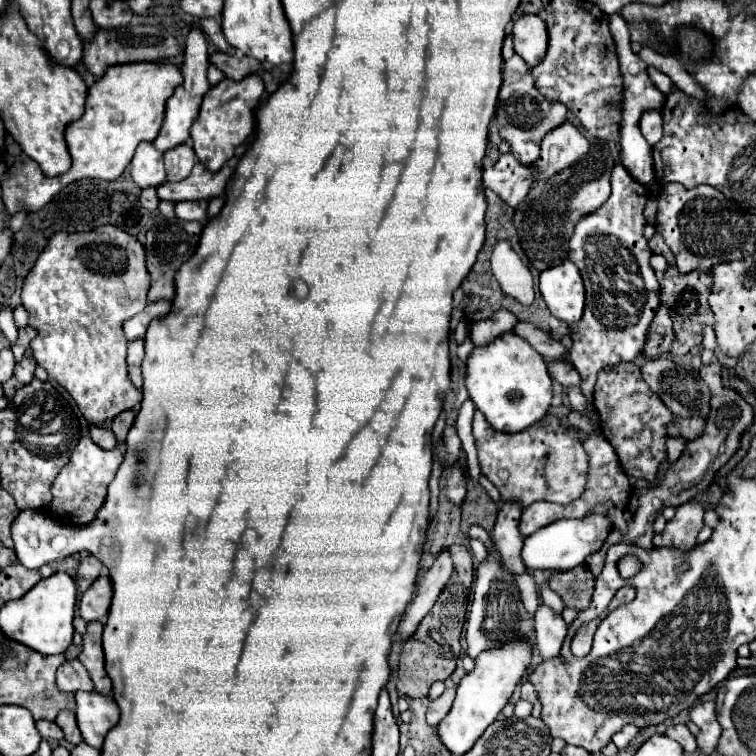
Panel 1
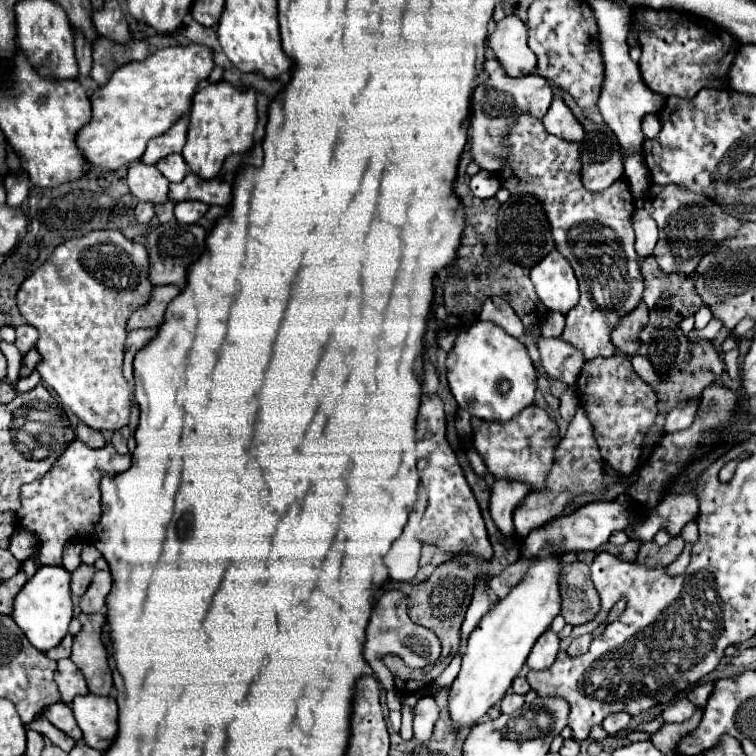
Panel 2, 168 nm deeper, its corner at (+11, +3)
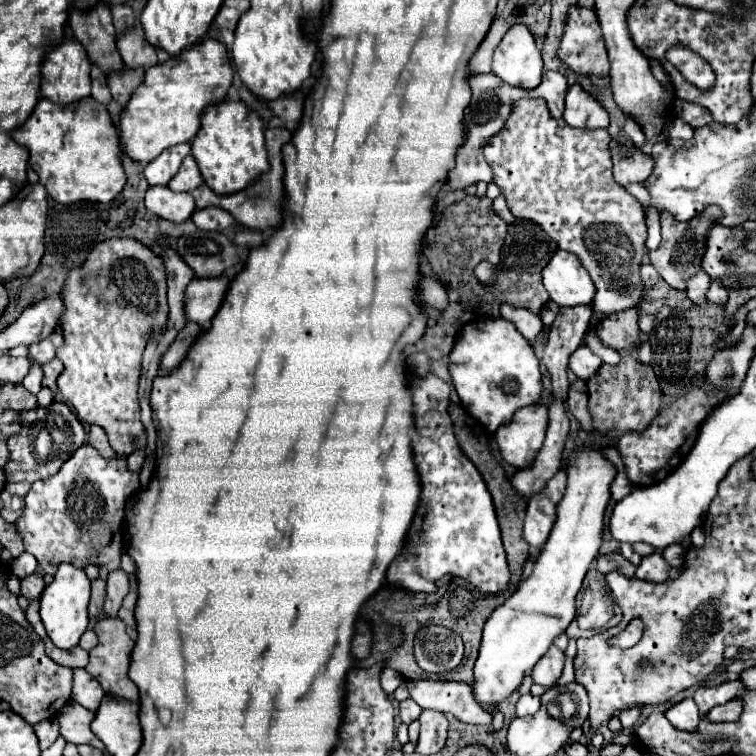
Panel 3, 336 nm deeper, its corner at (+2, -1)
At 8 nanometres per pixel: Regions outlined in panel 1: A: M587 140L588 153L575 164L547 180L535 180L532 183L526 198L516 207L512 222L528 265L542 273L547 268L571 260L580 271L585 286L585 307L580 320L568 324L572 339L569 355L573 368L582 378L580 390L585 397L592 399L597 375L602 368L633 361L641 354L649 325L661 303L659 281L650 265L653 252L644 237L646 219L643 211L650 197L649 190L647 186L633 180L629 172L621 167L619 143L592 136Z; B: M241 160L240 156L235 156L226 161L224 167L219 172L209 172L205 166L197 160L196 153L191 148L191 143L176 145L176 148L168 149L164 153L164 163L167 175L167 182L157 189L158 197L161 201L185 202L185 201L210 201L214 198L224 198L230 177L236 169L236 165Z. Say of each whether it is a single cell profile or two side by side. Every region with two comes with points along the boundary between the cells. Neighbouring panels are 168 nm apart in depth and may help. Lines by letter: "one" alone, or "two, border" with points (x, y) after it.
A: two, border (619, 164), (610, 173), (611, 190), (607, 198), (575, 224), (568, 240), (569, 259)
B: two, border (198, 160), (185, 178), (179, 181), (167, 182)

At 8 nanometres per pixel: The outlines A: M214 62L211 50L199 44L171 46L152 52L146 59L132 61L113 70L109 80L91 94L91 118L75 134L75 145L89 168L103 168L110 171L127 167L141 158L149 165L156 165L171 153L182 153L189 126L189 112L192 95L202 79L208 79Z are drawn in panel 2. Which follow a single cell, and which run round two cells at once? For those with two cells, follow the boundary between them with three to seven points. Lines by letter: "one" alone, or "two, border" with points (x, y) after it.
A: two, border (188, 115), (179, 116), (161, 134), (150, 139), (141, 157)

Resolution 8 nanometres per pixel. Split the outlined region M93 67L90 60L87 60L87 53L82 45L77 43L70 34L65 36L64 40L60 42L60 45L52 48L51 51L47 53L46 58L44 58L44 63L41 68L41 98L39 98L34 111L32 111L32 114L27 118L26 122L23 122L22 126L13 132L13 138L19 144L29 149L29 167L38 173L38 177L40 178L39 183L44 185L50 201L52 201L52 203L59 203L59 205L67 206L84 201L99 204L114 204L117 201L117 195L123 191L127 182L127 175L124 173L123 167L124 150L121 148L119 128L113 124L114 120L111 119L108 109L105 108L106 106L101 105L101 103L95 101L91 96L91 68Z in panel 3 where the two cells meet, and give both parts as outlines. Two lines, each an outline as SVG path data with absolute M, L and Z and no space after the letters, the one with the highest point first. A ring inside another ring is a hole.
M68 34L60 45L52 48L44 58L41 68L41 98L63 106L86 100L87 97L91 97L91 68L93 67L90 60L87 60L87 53L82 45Z
M87 97L77 104L56 105L44 98L38 103L30 117L13 132L13 138L29 149L29 167L38 173L39 183L44 185L52 203L72 205L78 202L114 204L117 195L125 188L127 178L123 167L124 150L121 148L119 128L115 126L106 106Z

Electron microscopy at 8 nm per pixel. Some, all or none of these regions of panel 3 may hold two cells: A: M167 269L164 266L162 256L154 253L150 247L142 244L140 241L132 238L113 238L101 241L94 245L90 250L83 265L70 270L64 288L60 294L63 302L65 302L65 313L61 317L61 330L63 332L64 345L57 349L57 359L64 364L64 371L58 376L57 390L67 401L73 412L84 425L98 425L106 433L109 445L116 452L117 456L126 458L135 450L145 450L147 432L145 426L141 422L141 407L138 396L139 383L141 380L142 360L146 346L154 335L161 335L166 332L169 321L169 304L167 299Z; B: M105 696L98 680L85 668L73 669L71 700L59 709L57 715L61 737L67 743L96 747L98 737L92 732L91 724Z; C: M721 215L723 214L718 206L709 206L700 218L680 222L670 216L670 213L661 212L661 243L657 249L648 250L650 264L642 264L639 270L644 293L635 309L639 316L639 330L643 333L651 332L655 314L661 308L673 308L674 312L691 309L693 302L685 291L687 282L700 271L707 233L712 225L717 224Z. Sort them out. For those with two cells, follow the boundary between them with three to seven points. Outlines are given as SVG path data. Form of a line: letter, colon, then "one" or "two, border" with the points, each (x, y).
A: one
B: two, border (71, 700), (75, 700), (94, 711)
C: two, border (651, 263), (655, 271), (666, 283), (674, 288), (684, 290)

